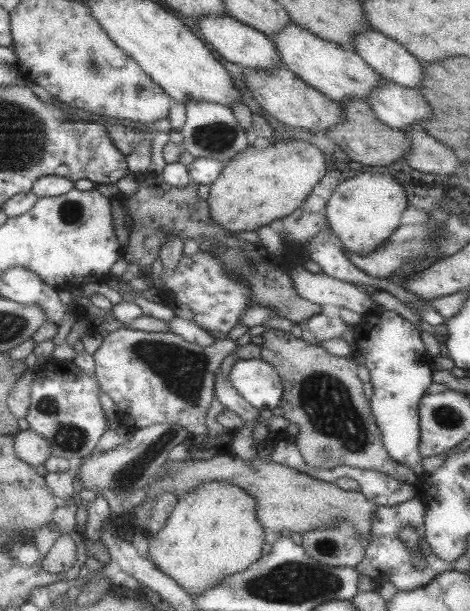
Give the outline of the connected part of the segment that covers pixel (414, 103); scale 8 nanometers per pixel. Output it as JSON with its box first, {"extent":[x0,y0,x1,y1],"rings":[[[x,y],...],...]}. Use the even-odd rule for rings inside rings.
{"extent":[366,79,433,131],"rings":[[[384,79],[376,89],[372,89],[372,93],[368,93],[366,101],[384,124],[403,131],[408,129],[408,125],[422,123],[433,113],[428,100],[418,89]]]}

